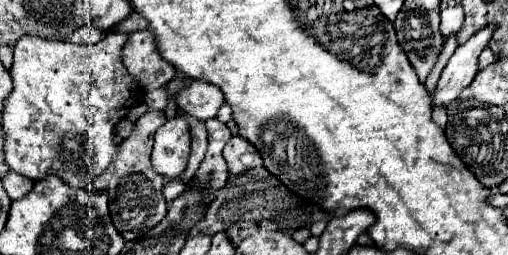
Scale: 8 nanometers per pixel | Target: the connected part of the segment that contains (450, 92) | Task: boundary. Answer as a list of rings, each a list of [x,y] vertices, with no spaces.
[[[492,27],[480,29],[474,37],[470,37],[464,45],[458,45],[448,65],[444,67],[436,91],[432,93],[432,107],[448,107],[476,77],[478,73],[478,55],[486,49]]]

